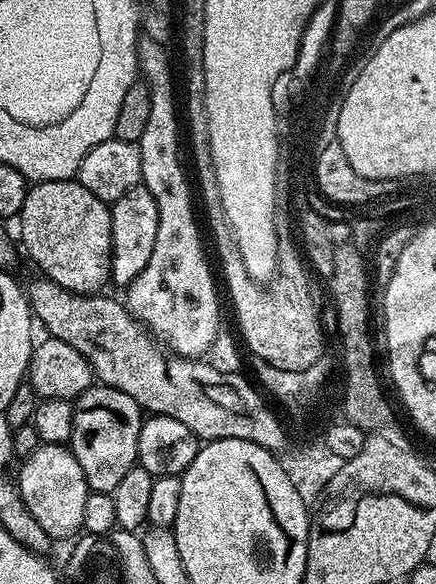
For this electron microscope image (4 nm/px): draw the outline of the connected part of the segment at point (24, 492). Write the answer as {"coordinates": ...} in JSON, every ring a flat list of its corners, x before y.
{"coordinates":[[42,443,31,455,25,456,21,463,22,468,16,474,16,482,20,497,24,497,24,505,28,505,28,513,36,517,51,540,73,540,83,530,84,501,88,501,91,492,84,481,84,469,80,469,80,461,76,461,69,446]]}

